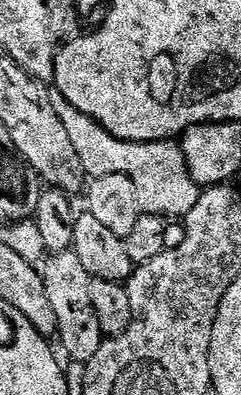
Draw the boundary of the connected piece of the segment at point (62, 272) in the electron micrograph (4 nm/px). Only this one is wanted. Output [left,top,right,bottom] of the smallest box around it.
[43,249,103,365]

